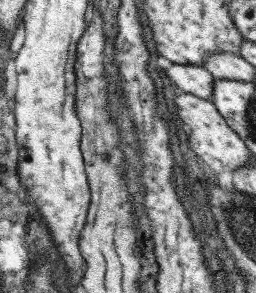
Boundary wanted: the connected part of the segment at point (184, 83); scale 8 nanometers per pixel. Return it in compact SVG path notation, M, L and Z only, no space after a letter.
M171 63L164 69L164 74L179 92L211 100L214 78L203 66Z

